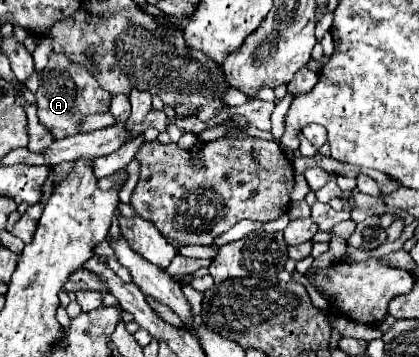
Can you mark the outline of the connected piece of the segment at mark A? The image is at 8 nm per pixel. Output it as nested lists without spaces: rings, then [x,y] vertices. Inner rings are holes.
[[[52,52],[48,58],[48,66],[38,74],[40,88],[36,92],[38,100],[38,118],[40,122],[54,134],[54,138],[66,138],[74,130],[78,132],[80,120],[88,114],[108,112],[110,108],[110,92],[100,88],[96,78],[88,72],[86,66],[68,60],[64,54]]]

